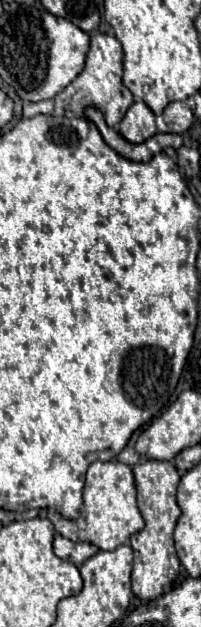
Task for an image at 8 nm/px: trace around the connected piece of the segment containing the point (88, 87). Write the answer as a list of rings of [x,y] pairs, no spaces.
[[[100,32],[94,34],[82,74],[76,76],[62,92],[58,92],[54,100],[54,116],[84,116],[84,108],[94,106],[104,114],[106,124],[116,128],[132,104],[132,92],[122,84],[122,44],[114,36]]]

